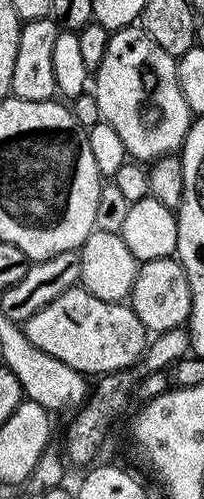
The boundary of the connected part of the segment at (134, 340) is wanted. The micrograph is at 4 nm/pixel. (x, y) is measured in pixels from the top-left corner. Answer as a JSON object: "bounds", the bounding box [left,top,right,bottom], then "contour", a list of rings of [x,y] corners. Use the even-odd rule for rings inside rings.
{"bounds":[21,286,149,378],"contour":[[[82,286],[65,290],[65,294],[53,298],[49,306],[37,310],[37,314],[33,314],[33,318],[24,320],[21,327],[33,346],[52,355],[58,361],[65,362],[65,365],[71,366],[73,370],[82,372],[87,378],[100,378],[108,372],[134,369],[142,360],[149,343],[147,327],[143,325],[141,318],[137,318],[130,303],[102,300],[89,294]]]}

